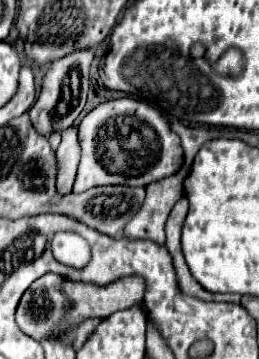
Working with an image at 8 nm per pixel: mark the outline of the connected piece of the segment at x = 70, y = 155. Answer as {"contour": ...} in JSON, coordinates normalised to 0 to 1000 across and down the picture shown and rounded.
{"contour":[[[266,354],[243,370],[212,443],[220,443],[220,538],[259,543],[274,538],[290,482],[297,482],[297,454],[305,454],[305,398],[297,398],[290,354]]]}

